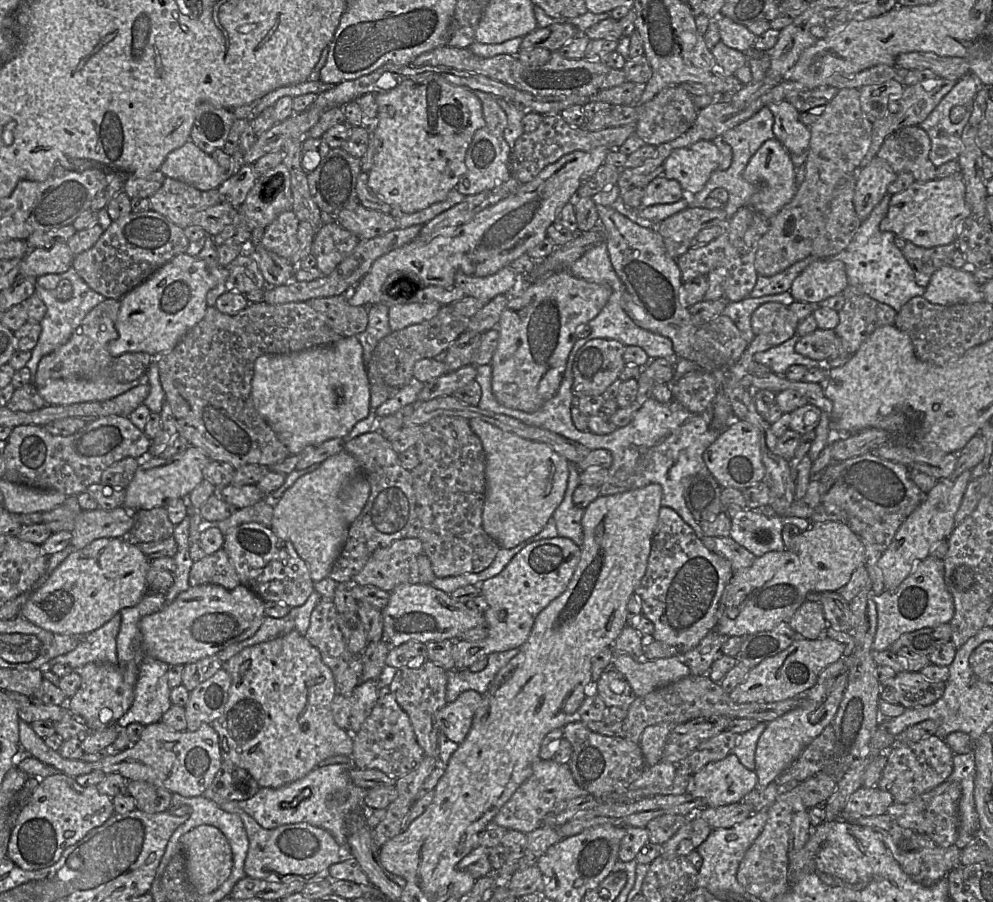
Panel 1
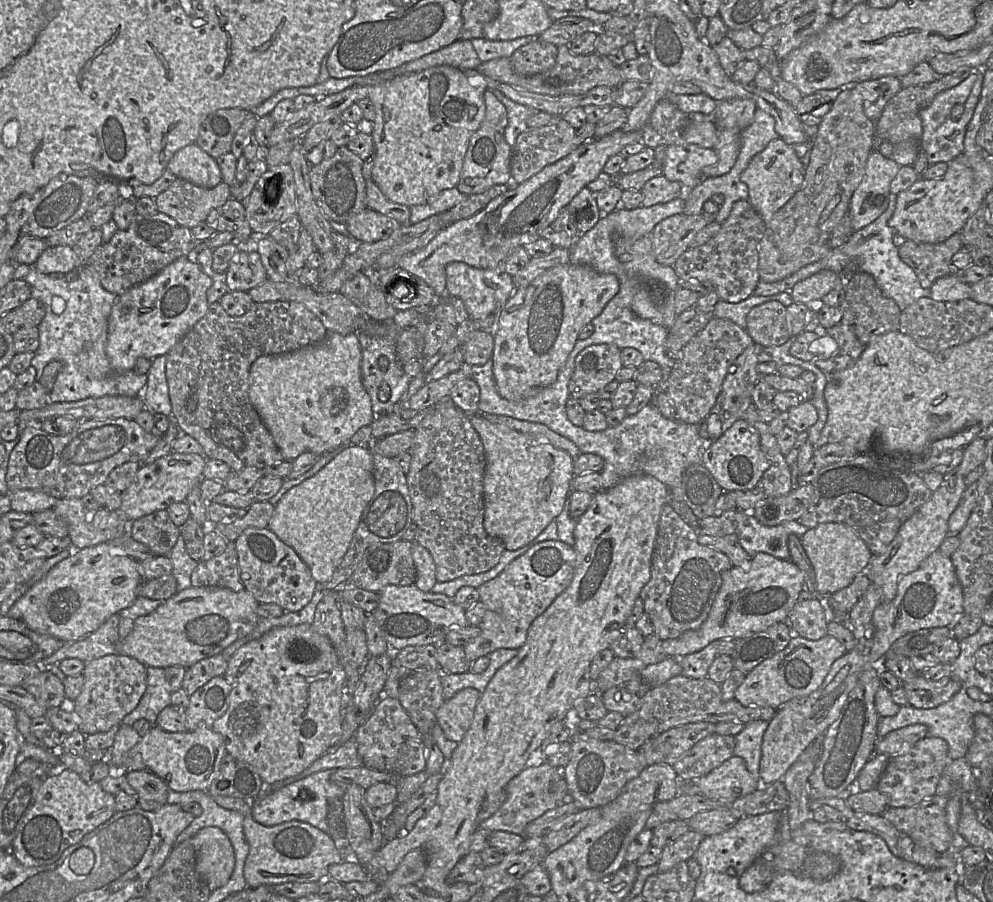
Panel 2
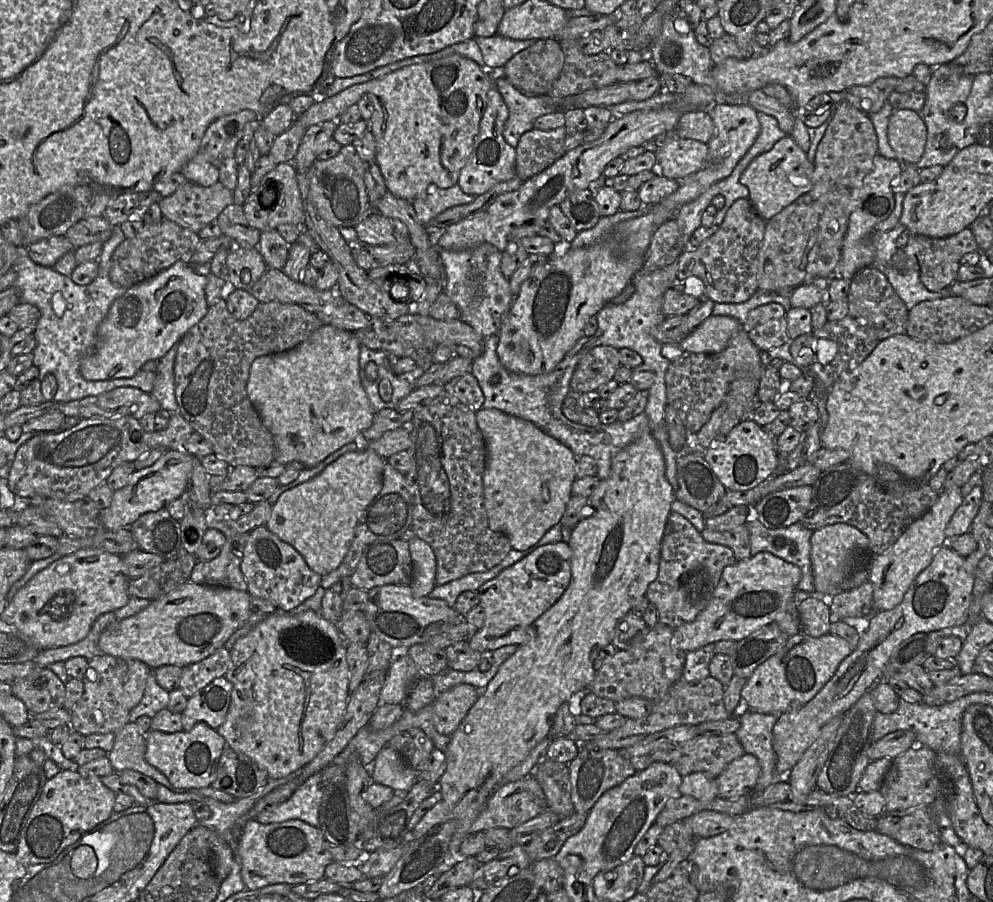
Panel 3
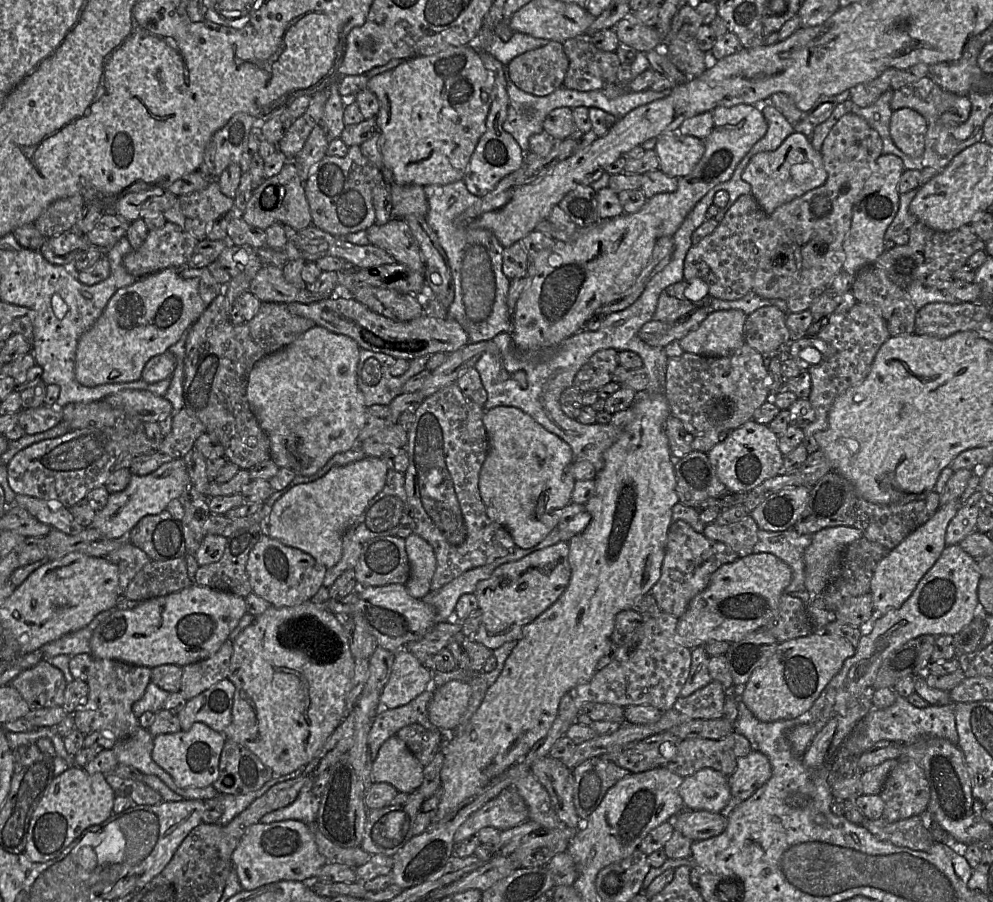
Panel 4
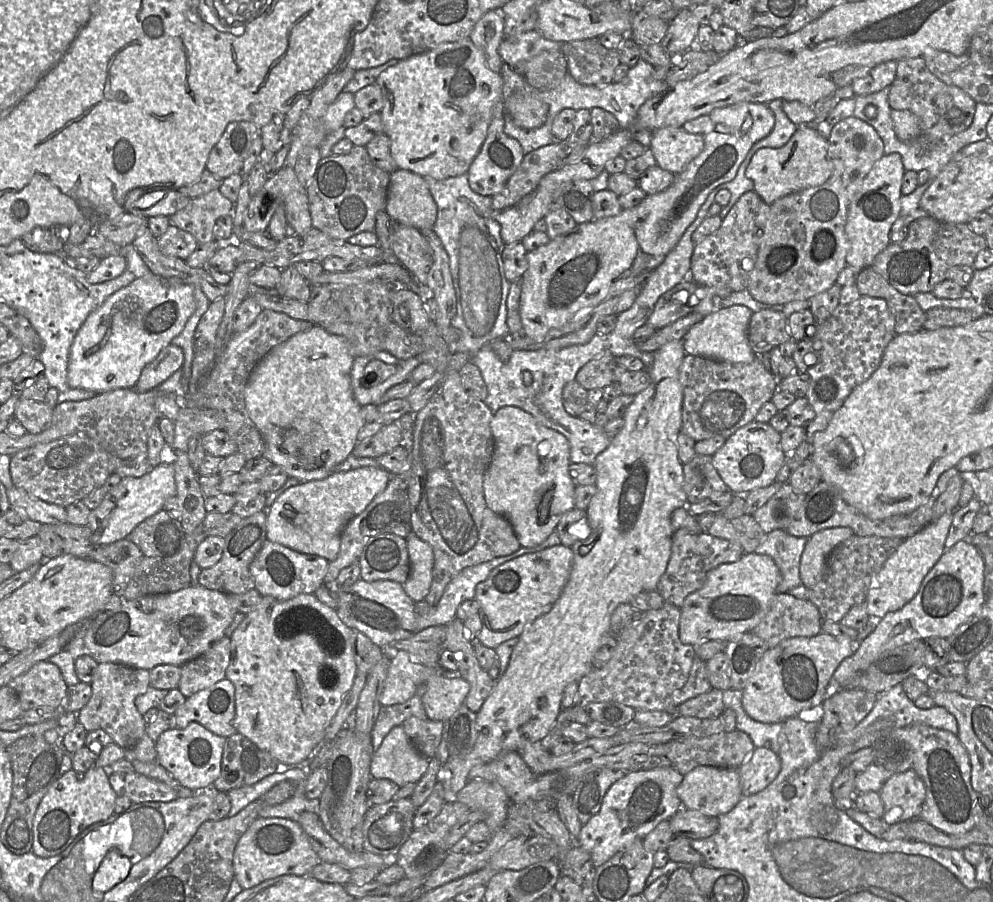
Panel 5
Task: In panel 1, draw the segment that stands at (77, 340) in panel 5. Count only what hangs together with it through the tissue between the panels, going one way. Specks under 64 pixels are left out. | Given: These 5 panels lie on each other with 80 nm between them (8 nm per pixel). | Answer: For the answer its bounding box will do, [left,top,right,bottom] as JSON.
[109,253,216,357]

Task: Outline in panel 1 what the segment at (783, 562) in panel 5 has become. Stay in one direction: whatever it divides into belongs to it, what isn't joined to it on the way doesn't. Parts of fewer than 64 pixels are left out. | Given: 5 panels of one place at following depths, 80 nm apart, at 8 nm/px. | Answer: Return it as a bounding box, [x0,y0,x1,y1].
[723,506,810,558]

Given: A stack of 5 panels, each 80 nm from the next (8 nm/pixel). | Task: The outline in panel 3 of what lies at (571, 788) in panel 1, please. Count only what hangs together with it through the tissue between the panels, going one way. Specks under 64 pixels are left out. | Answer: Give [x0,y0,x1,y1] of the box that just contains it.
[469,774,547,833]

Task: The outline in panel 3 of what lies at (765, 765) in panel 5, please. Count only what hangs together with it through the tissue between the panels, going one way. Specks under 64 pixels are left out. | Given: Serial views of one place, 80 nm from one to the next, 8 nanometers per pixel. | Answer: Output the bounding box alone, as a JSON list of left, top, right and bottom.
[715,754,760,800]

